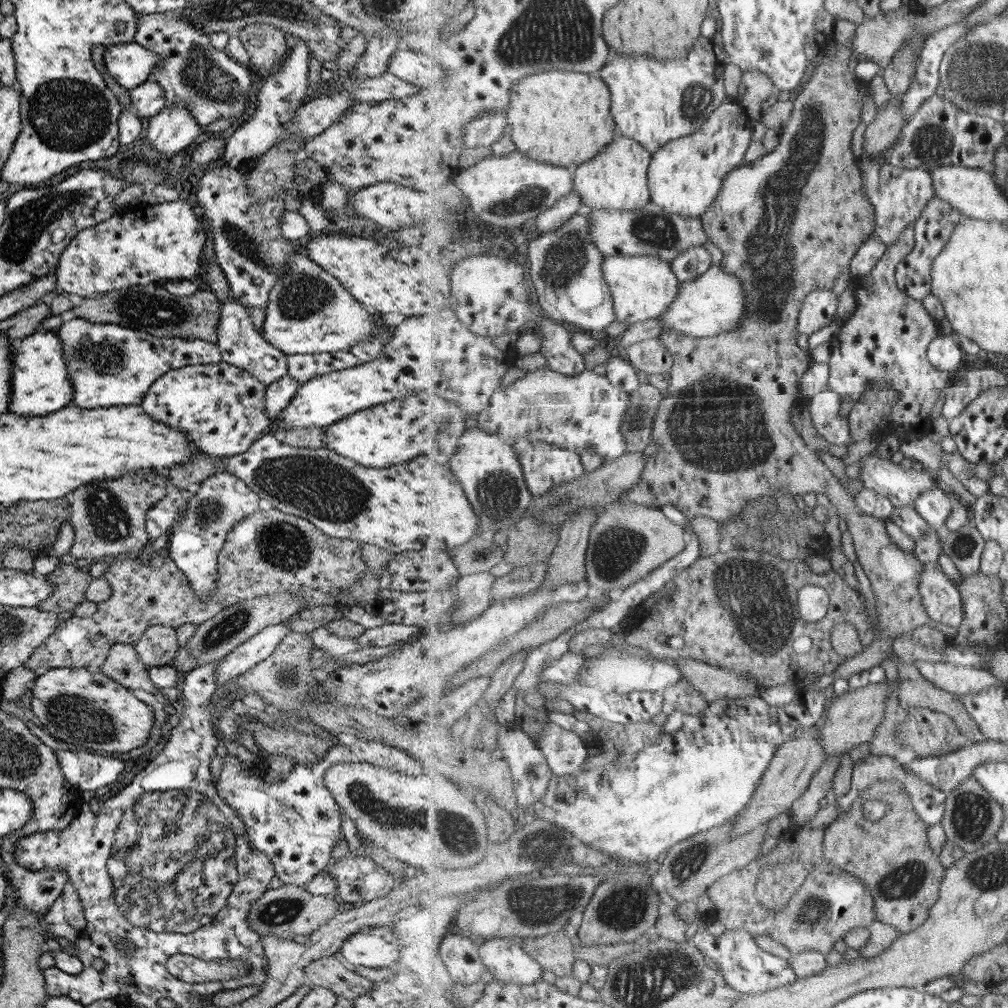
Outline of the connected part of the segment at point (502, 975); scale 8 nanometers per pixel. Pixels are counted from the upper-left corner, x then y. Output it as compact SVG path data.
M516 937L488 939L479 946L485 966L494 979L506 983L541 983L545 969L522 946Z

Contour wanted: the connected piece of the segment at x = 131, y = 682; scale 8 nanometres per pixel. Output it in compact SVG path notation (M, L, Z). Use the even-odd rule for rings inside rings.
M113 644L100 668L105 677L115 683L128 688L144 690L160 699L161 692L155 691L154 685L149 681L147 669L139 662L133 645Z

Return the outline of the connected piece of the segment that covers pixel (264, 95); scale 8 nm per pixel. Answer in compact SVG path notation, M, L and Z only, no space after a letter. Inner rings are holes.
M297 40L291 48L285 62L278 66L279 69L266 78L260 79L260 86L255 94L255 106L247 120L241 120L235 131L226 138L223 148L221 163L229 167L244 167L251 160L262 156L270 146L284 136L288 130L288 122L294 118L297 109L301 107L307 92L307 62L309 62L308 50L302 40Z

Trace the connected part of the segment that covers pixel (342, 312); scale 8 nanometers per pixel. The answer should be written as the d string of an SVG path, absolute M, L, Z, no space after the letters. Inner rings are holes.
M295 253L286 272L268 291L261 334L284 355L319 354L347 351L355 343L369 340L381 329L393 330L398 318L380 315L355 301L339 281L315 264L309 256Z

